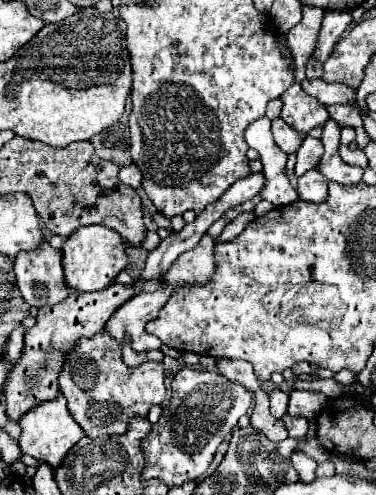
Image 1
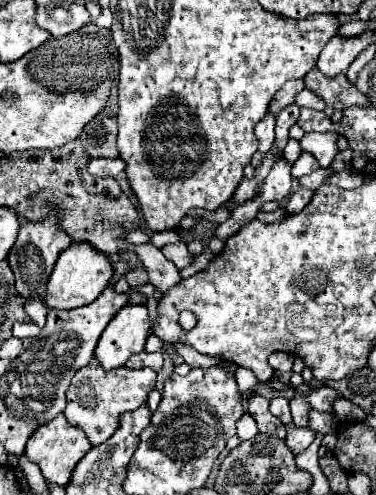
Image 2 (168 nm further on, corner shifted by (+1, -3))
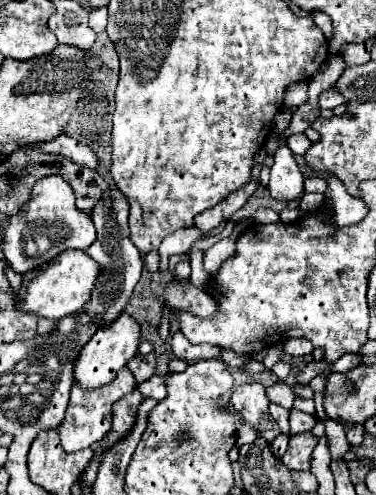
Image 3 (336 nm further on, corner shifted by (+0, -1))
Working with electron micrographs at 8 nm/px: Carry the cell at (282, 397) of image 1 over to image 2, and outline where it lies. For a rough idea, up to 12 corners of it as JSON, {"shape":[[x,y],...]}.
{"shape":[[273,398],[269,410],[283,424],[291,422],[289,400]]}

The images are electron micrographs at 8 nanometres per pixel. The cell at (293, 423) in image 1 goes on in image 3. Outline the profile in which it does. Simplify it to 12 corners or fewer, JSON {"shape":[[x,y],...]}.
{"shape":[[292,436],[282,462],[290,470],[310,470],[318,438]]}

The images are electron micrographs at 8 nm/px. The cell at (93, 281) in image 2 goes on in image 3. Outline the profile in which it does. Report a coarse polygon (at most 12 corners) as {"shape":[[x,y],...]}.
{"shape":[[66,250],[18,290],[14,306],[50,320],[88,302],[100,266]]}

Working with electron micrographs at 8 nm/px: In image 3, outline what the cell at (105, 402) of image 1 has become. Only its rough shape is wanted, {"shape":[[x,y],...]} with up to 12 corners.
{"shape":[[122,368],[108,386],[72,386],[58,426],[62,448],[90,448],[110,430],[112,404],[136,380]]}

